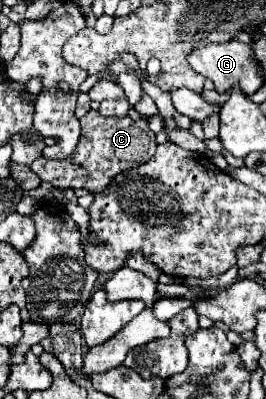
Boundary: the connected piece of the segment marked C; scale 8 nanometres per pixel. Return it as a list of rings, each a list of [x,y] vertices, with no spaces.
[[[88,111],[82,119],[82,137],[78,149],[72,157],[64,161],[52,161],[38,157],[30,169],[46,183],[64,189],[64,187],[86,187],[92,193],[100,193],[110,185],[110,179],[126,169],[142,165],[156,153],[156,135],[148,127],[148,119],[132,117],[104,117],[100,111]]]

